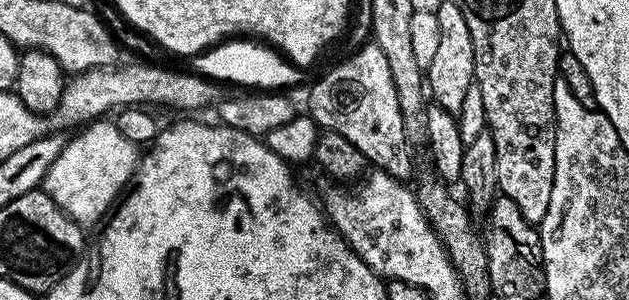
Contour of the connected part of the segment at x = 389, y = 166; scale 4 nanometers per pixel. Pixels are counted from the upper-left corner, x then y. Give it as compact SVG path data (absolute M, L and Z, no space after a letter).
M374 44L363 46L352 58L344 60L340 66L335 66L311 90L310 117L319 123L320 127L340 133L345 140L359 149L366 161L374 169L384 170L389 176L400 180L410 179L412 147L405 136L405 124L401 114L401 104L397 102L397 88L393 84L393 76L389 72L389 60L385 60L385 52Z

